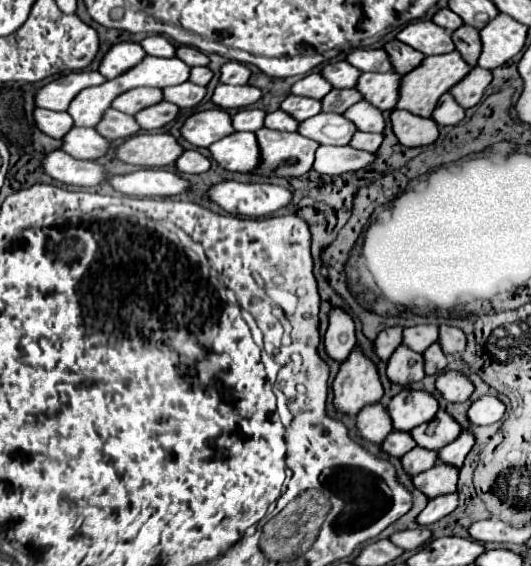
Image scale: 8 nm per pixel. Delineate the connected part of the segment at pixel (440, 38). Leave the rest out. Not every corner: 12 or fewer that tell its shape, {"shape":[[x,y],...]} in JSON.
{"shape":[[430,20],[408,24],[398,40],[424,56],[454,50],[450,32]]}

